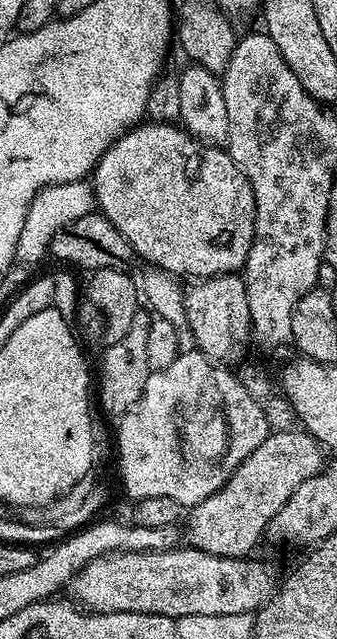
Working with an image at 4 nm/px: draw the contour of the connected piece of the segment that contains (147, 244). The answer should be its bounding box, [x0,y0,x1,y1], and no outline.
[92,120,256,280]

